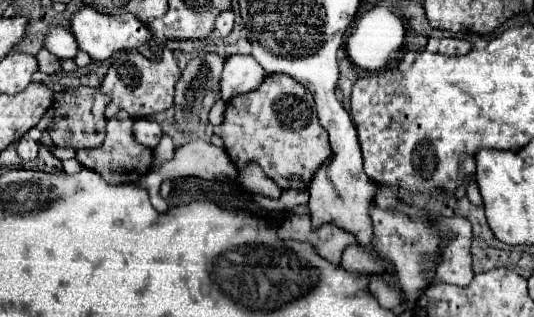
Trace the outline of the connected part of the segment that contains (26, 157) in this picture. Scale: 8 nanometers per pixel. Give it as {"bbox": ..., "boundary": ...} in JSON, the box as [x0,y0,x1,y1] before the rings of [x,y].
{"bbox":[16,135,38,161],"boundary":[[[24,135],[20,141],[18,141],[18,147],[16,147],[16,153],[22,161],[32,161],[36,159],[38,155],[38,143],[30,137],[30,135]]]}

